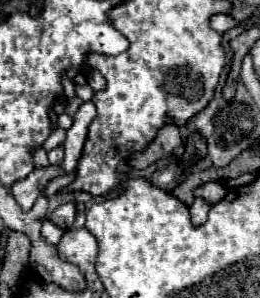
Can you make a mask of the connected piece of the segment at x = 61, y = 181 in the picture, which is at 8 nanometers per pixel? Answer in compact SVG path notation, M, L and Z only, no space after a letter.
M75 171L56 177L46 186L44 193L47 198L50 198L56 191L69 185L75 178Z

